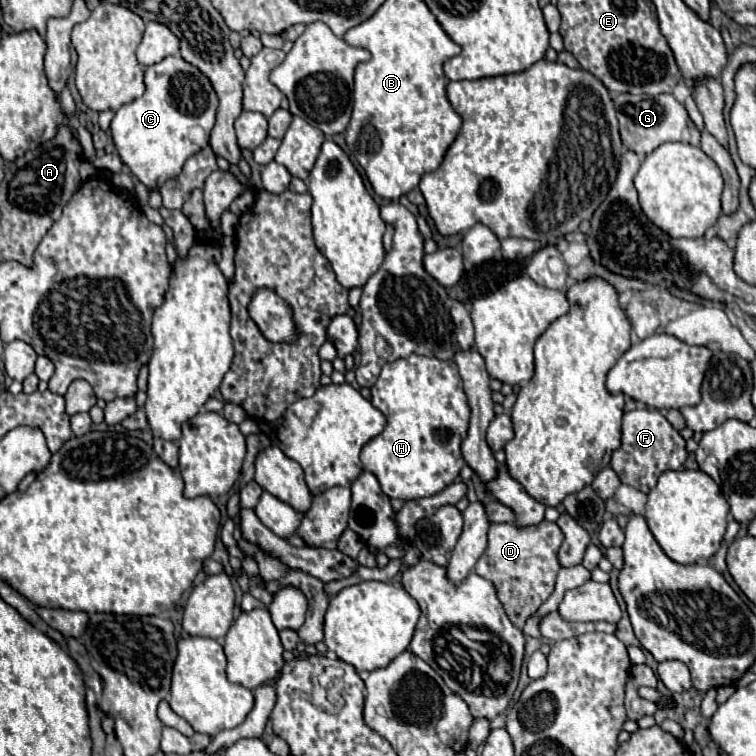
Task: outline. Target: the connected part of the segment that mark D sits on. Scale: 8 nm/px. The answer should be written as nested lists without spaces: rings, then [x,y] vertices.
[[[541,521],[539,527],[519,527],[515,523],[493,523],[489,529],[489,547],[475,565],[475,573],[489,579],[499,593],[509,619],[515,627],[523,627],[527,617],[549,599],[555,589],[555,577],[561,569],[557,551],[563,543],[563,531],[557,523]]]

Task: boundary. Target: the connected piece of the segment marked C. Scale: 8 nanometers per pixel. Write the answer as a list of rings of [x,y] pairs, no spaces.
[[[181,55],[179,57],[165,57],[161,63],[147,67],[145,71],[145,93],[143,97],[135,99],[133,103],[123,105],[113,121],[111,121],[111,135],[117,147],[119,157],[131,169],[131,173],[151,191],[159,189],[167,179],[179,175],[183,163],[193,153],[201,151],[209,143],[209,131],[215,123],[217,111],[217,97],[209,83],[209,79],[193,65],[189,65]]]

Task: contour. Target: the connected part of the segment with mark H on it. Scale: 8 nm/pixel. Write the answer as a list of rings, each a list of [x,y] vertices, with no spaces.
[[[411,355],[407,359],[385,363],[377,383],[371,387],[371,403],[387,417],[387,425],[377,437],[363,445],[361,463],[377,477],[385,495],[389,495],[391,499],[411,501],[435,495],[449,483],[453,483],[453,479],[465,465],[461,457],[461,443],[467,437],[469,427],[469,405],[463,393],[463,381],[453,361]]]

